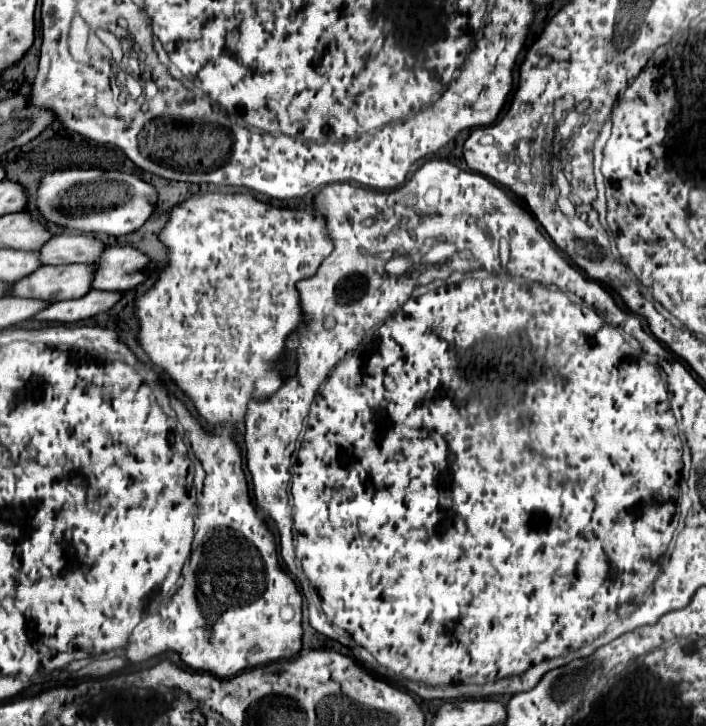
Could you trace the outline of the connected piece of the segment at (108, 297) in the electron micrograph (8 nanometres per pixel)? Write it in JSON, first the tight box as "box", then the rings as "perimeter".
{"box":[32,291,122,323],"perimeter":[[[90,291],[78,299],[56,301],[40,309],[32,319],[34,321],[58,321],[58,323],[76,323],[80,319],[94,317],[100,311],[108,311],[114,303],[118,303],[122,293],[114,291]]]}

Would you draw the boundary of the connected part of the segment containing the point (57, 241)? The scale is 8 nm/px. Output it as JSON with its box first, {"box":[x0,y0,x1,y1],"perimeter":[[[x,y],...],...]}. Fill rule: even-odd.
{"box":[38,233,104,265],"perimeter":[[[60,233],[38,249],[42,265],[68,265],[68,263],[92,263],[102,253],[104,243],[88,235]]]}

